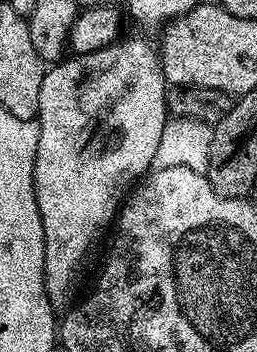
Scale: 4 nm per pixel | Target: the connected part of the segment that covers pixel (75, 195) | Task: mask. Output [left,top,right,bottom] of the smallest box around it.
[35,36,167,312]

